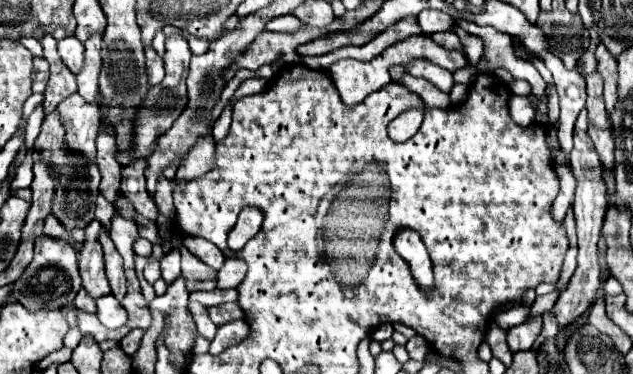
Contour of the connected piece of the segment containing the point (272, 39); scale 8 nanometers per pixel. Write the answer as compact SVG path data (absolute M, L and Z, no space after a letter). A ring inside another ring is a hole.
M262 31L252 43L252 47L238 59L236 67L230 67L224 71L224 79L228 81L236 69L260 69L264 63L274 63L274 61L284 61L284 63L296 63L296 47L300 41L294 35L288 33L272 33L272 31Z

